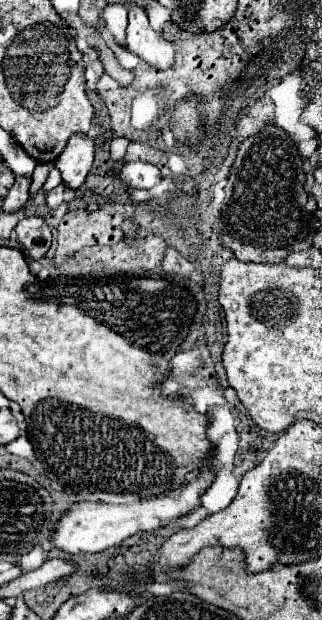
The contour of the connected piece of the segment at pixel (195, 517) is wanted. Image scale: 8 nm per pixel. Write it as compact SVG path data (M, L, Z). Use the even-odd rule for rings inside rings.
M196 507L192 513L188 513L188 517L180 517L180 521L176 521L174 525L178 527L178 529L188 529L188 527L194 527L194 525L198 525L204 517L206 517L208 513L206 513L206 509L204 507Z

